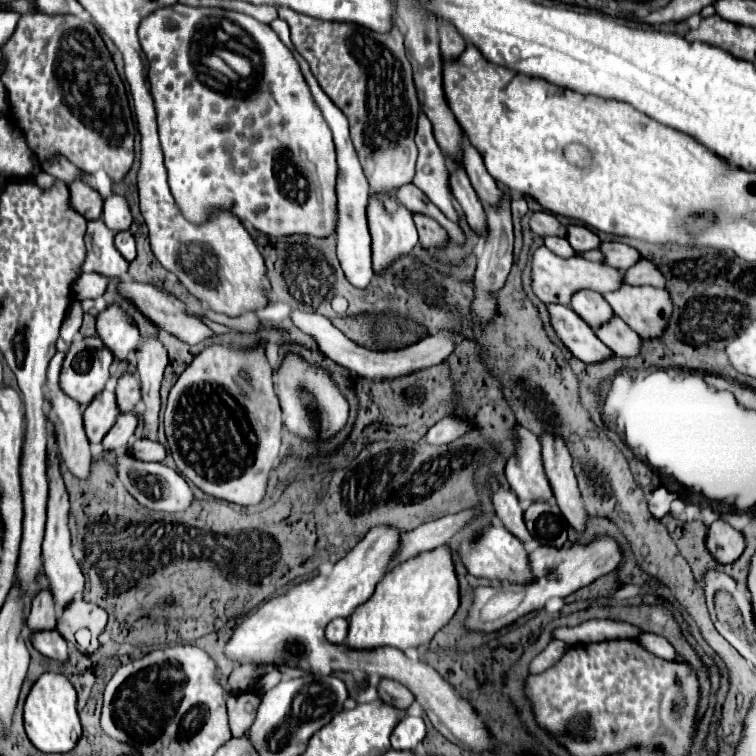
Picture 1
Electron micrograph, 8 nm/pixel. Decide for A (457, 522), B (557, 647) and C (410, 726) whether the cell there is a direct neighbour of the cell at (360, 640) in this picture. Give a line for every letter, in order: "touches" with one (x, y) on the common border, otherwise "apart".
A: touches (415, 555)
B: apart
C: apart

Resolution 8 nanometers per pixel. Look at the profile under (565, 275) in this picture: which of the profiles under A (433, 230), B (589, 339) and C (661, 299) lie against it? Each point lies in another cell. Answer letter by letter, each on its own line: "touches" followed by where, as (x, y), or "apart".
A: apart
B: touches (557, 303)
C: touches (612, 290)

